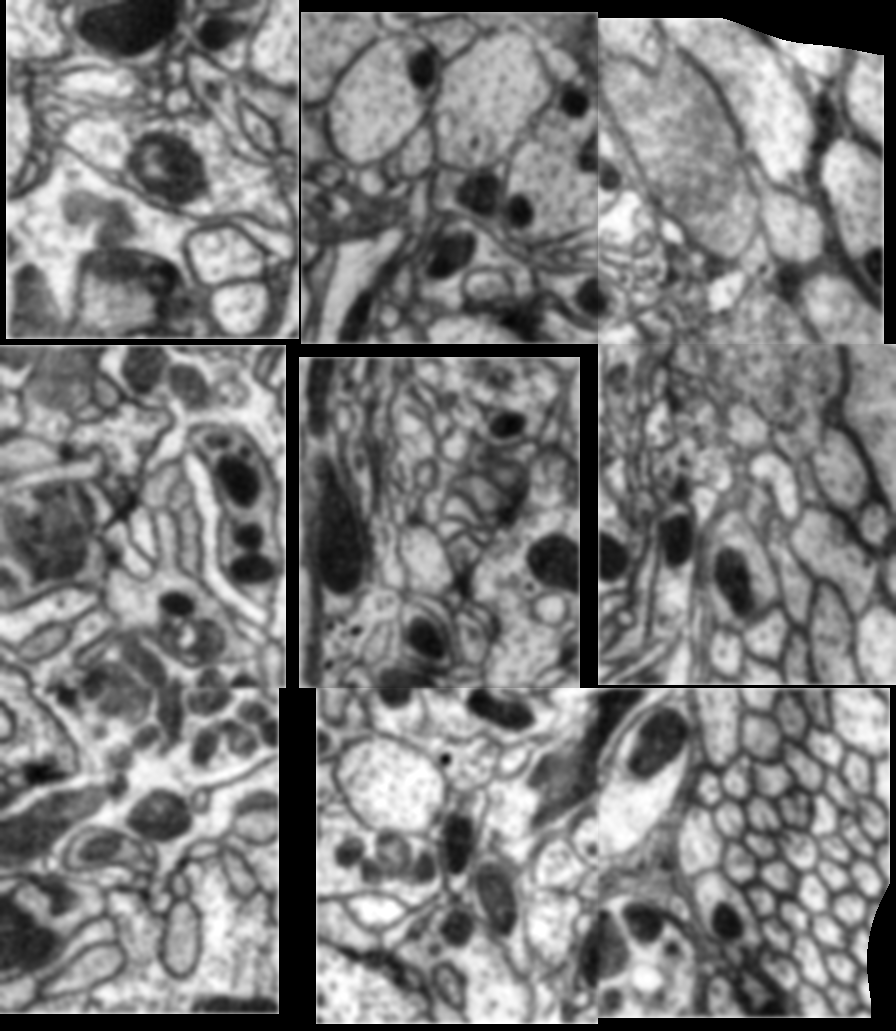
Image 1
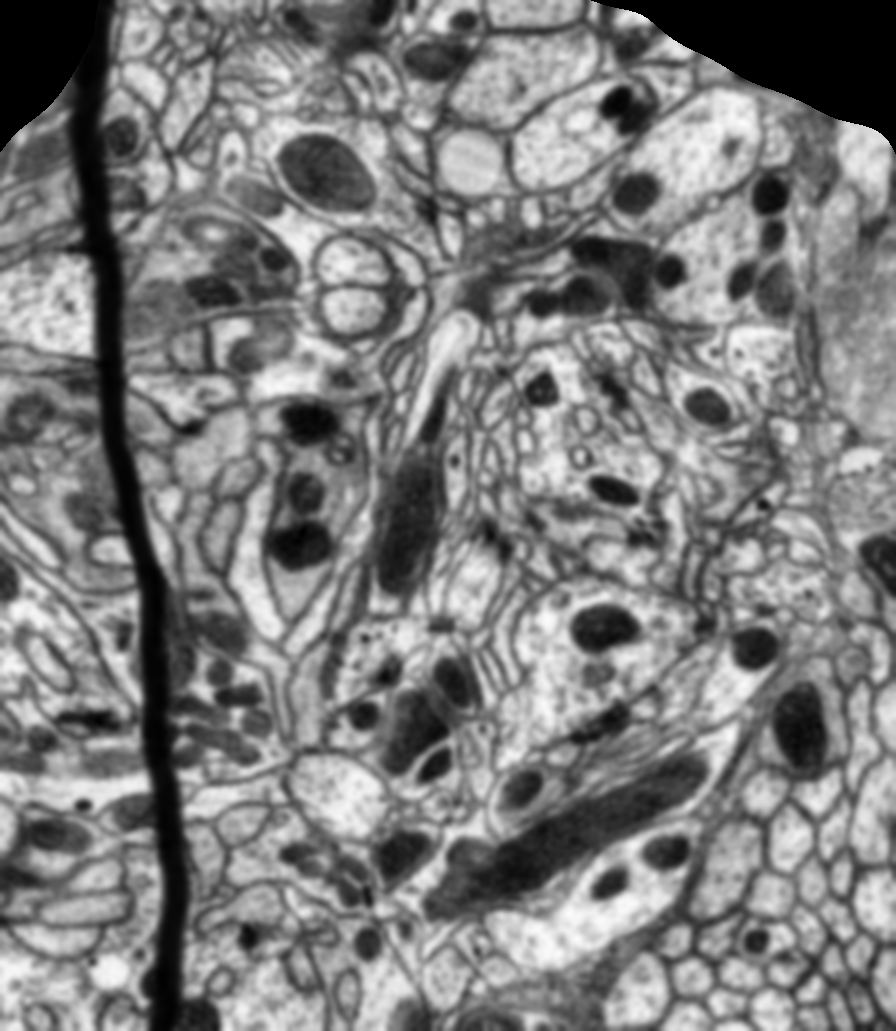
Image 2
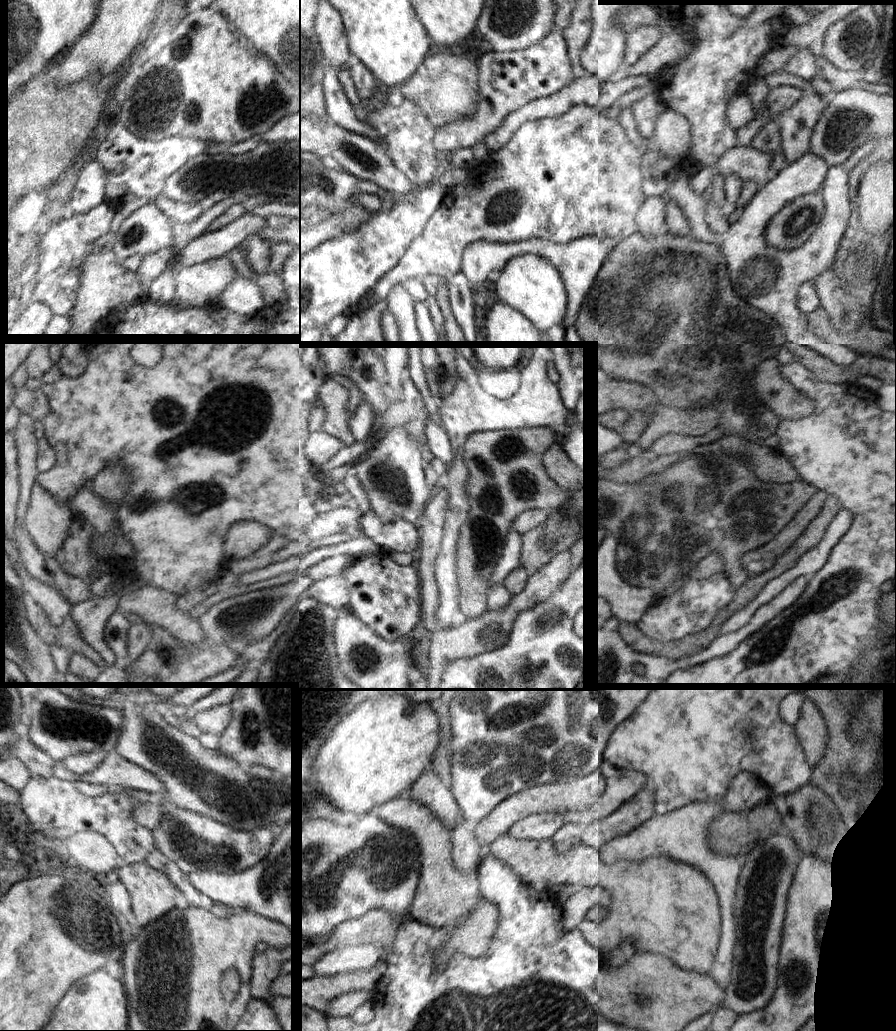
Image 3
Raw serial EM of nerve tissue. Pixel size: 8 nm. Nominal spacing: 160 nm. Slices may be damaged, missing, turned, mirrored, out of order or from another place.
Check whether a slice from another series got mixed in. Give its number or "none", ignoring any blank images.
none

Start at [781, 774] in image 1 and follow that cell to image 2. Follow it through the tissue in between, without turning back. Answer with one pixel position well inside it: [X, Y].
[763, 940]

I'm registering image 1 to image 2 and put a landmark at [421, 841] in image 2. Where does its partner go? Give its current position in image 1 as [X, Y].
[484, 797]

